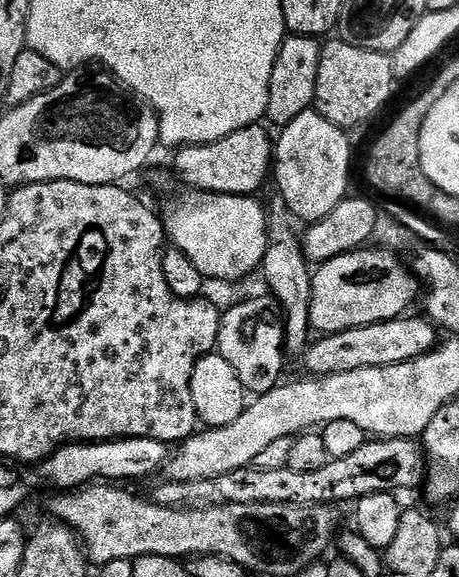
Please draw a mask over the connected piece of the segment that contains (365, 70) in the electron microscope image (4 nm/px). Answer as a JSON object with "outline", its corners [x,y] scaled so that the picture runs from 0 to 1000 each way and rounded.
{"outline":[[[743,69],[725,71],[702,80],[697,125],[688,125],[682,189],[691,191],[697,201],[706,201],[706,208],[747,222],[765,222],[763,218],[780,218],[786,211],[802,210],[813,198],[828,196],[832,182],[856,166],[858,142],[863,144],[858,102],[847,94],[830,94],[802,83],[776,83]]]}

